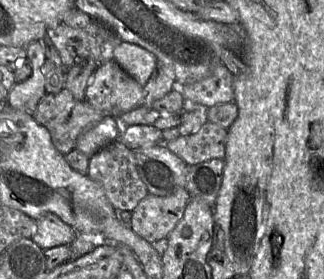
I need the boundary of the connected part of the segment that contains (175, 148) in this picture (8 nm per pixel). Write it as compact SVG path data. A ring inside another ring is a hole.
M204 121L201 127L187 136L175 140L161 140L158 144L166 146L180 157L188 166L211 159L224 159L228 129Z

